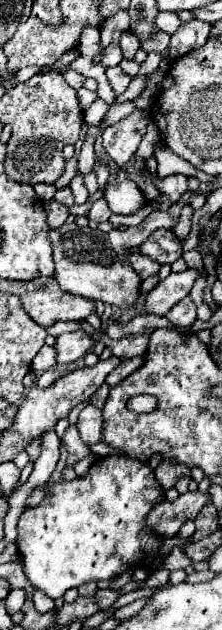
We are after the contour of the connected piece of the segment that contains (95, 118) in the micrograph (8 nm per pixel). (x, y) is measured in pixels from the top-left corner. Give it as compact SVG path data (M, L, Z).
M97 99L89 109L85 111L84 121L90 126L99 126L109 106L102 99Z

